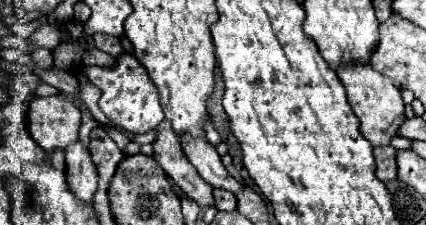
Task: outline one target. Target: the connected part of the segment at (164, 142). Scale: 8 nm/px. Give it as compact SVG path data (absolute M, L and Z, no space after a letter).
M164 120L156 130L158 130L158 138L154 142L156 162L160 162L160 166L170 176L170 180L174 184L178 184L180 190L188 198L198 202L200 208L214 206L212 186L198 176L196 168L192 168L192 164L184 156L178 136L172 132L172 124L168 124L168 120Z

